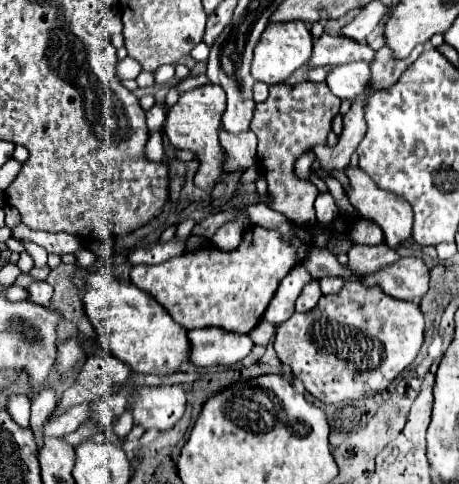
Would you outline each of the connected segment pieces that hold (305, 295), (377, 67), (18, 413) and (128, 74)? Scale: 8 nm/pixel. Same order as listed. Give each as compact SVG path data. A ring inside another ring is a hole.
M311 281L311 283L301 291L301 295L299 295L299 299L297 299L297 311L299 311L299 313L311 311L311 309L317 305L319 297L321 297L319 283L317 283L317 281Z
M417 45L407 59L393 59L391 49L381 47L375 53L375 61L369 63L371 65L369 89L387 89L387 87L391 87L397 81L397 77L423 53L423 49L425 49L425 45Z
M23 395L9 397L7 411L21 427L29 427L29 405L31 405L31 401L27 397L23 397Z
M125 57L117 65L117 75L119 75L119 79L135 79L141 73L141 69L143 67L139 65L139 61L135 61L133 57Z

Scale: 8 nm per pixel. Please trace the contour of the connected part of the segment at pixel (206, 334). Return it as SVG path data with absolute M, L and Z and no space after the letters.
M217 327L187 331L187 339L191 339L191 363L197 367L239 363L255 345L249 335L231 333Z

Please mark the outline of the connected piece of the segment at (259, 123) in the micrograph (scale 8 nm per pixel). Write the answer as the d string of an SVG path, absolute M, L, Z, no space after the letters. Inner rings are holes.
M303 81L295 87L273 85L267 101L255 105L251 131L259 139L257 157L263 175L269 183L269 193L273 197L269 207L301 225L311 225L313 221L317 221L313 209L317 187L309 181L299 181L293 175L293 163L309 147L327 143L327 133L331 131L331 119L339 113L339 105L341 99L335 97L325 83L309 83L309 81Z

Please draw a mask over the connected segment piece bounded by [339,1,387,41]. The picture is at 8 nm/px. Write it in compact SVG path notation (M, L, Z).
M371 1L367 7L363 7L359 11L359 15L351 23L347 23L339 31L339 35L347 37L347 39L353 39L353 41L361 41L363 37L367 37L379 25L379 21L385 15L385 11L387 11L387 7L383 3Z

